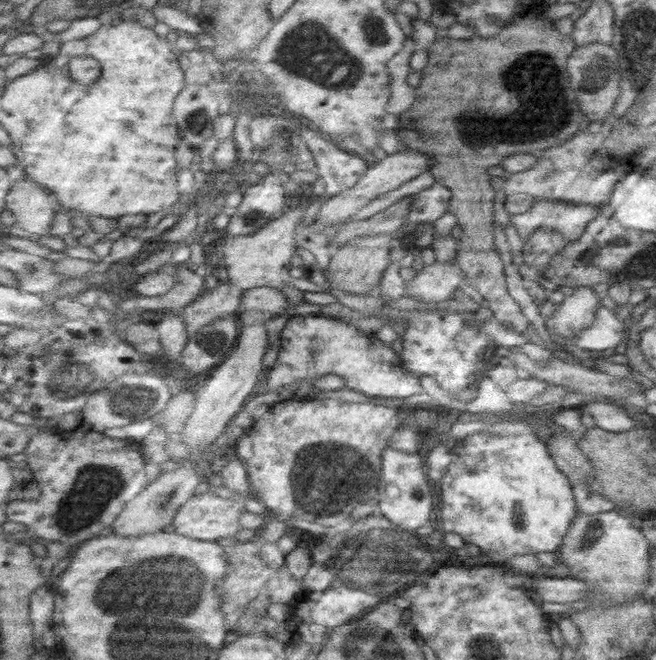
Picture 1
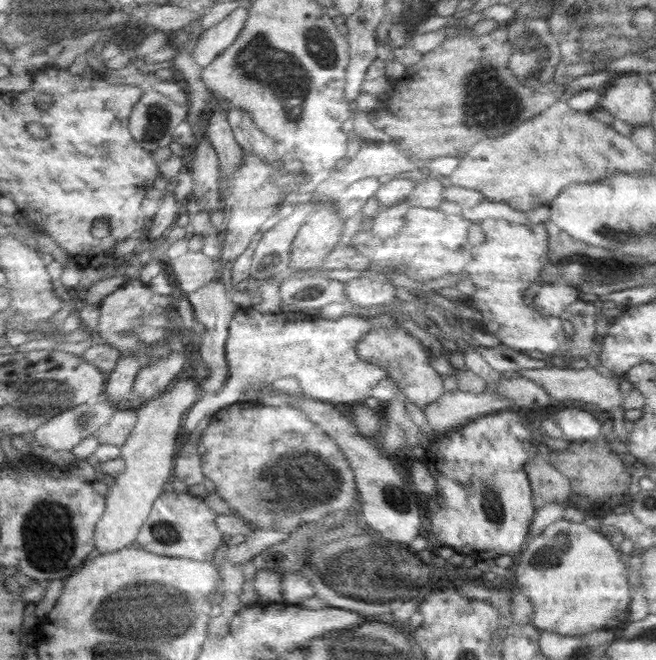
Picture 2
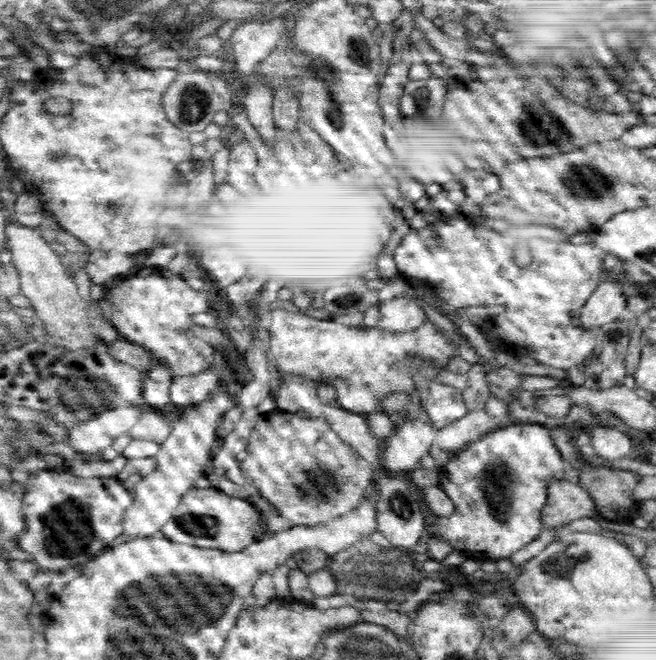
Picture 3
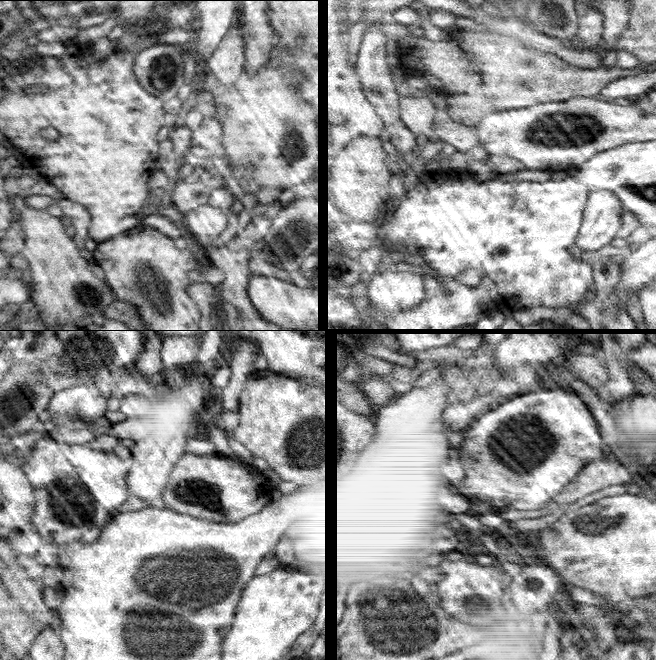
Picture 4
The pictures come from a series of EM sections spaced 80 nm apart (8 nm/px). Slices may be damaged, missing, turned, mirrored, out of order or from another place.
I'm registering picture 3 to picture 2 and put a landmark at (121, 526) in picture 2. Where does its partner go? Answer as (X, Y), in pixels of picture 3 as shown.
(147, 518)

